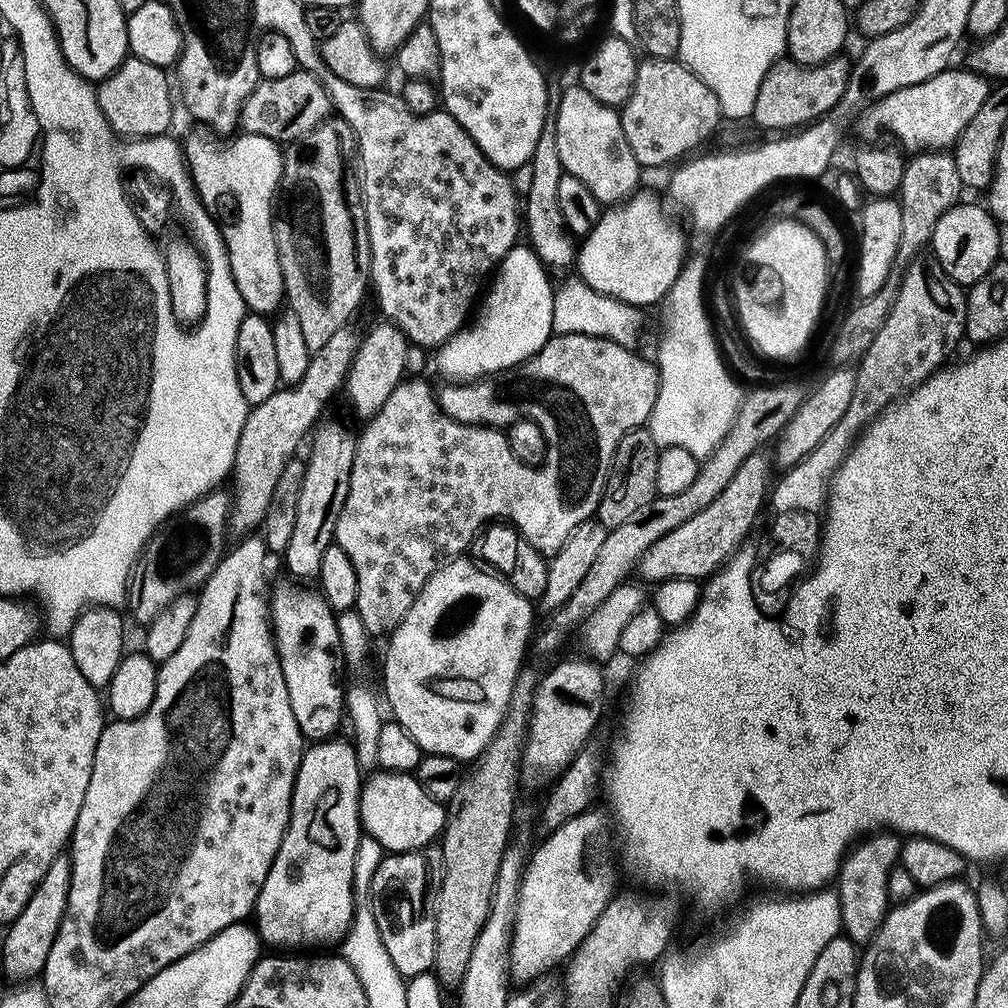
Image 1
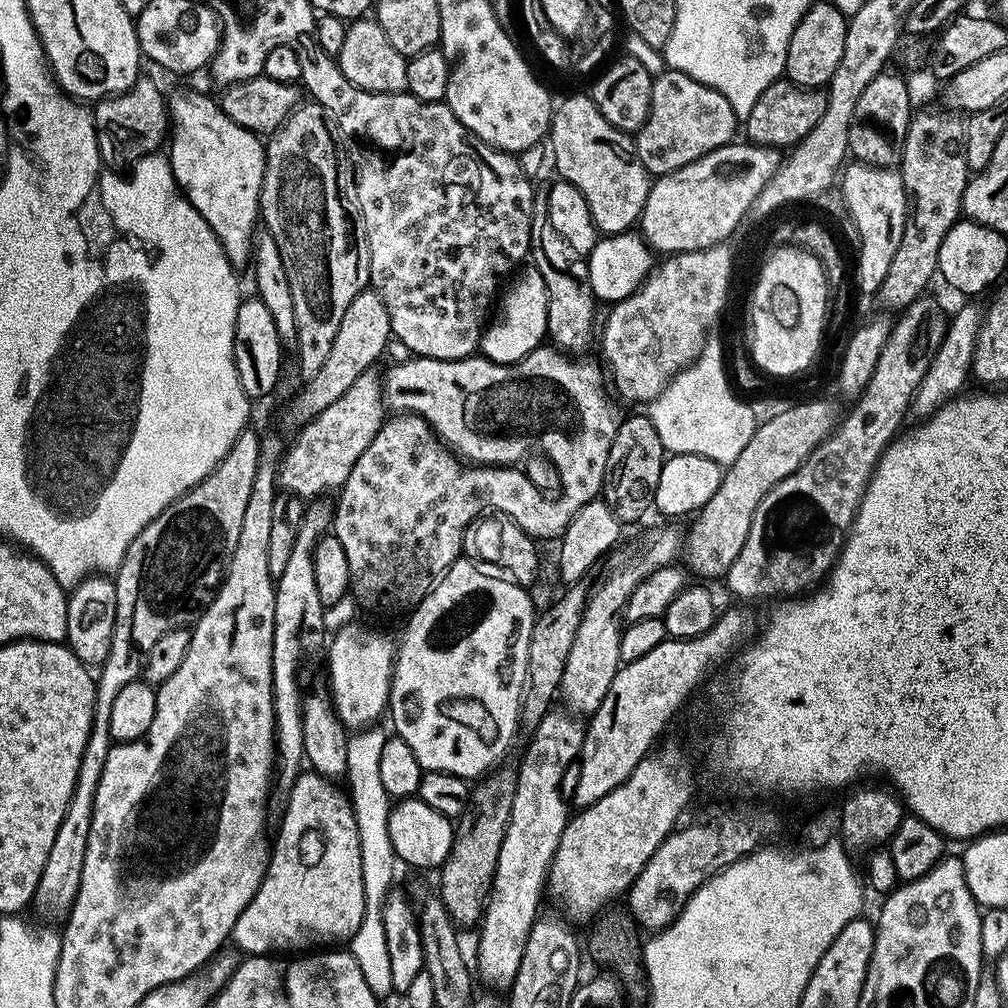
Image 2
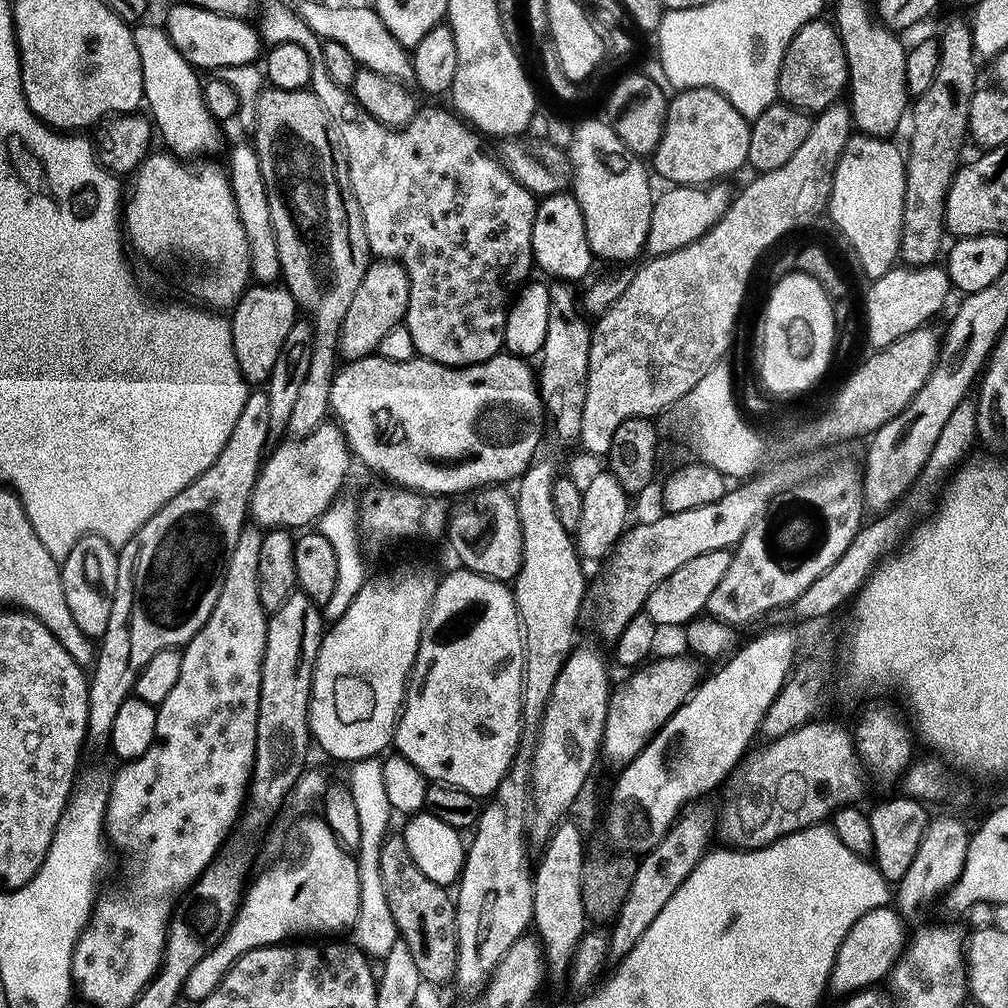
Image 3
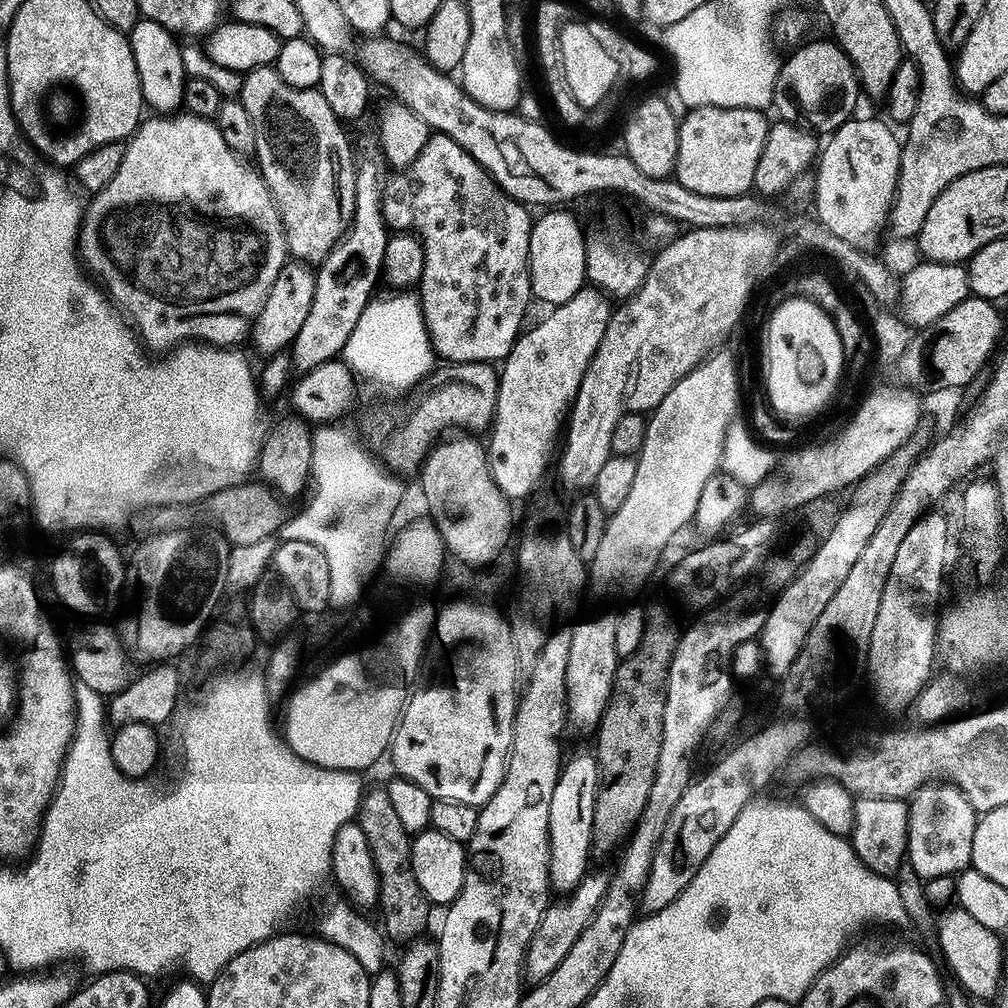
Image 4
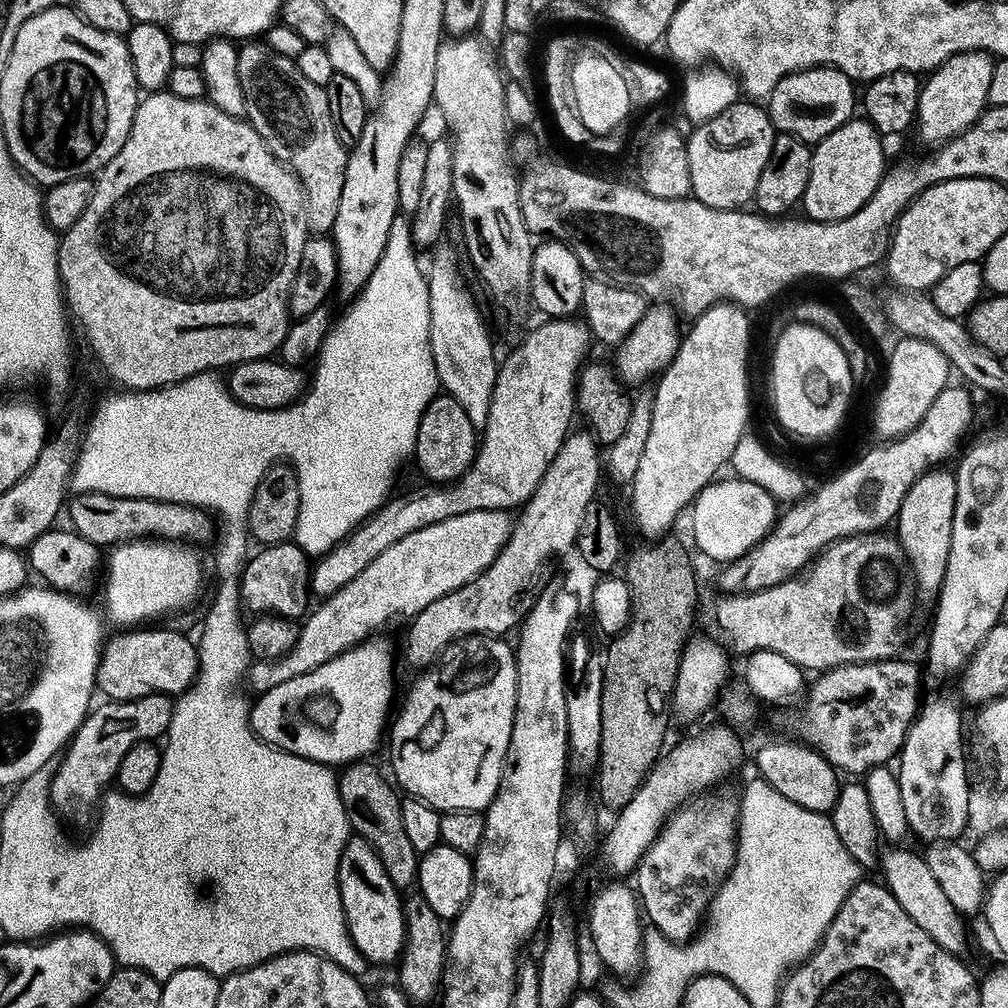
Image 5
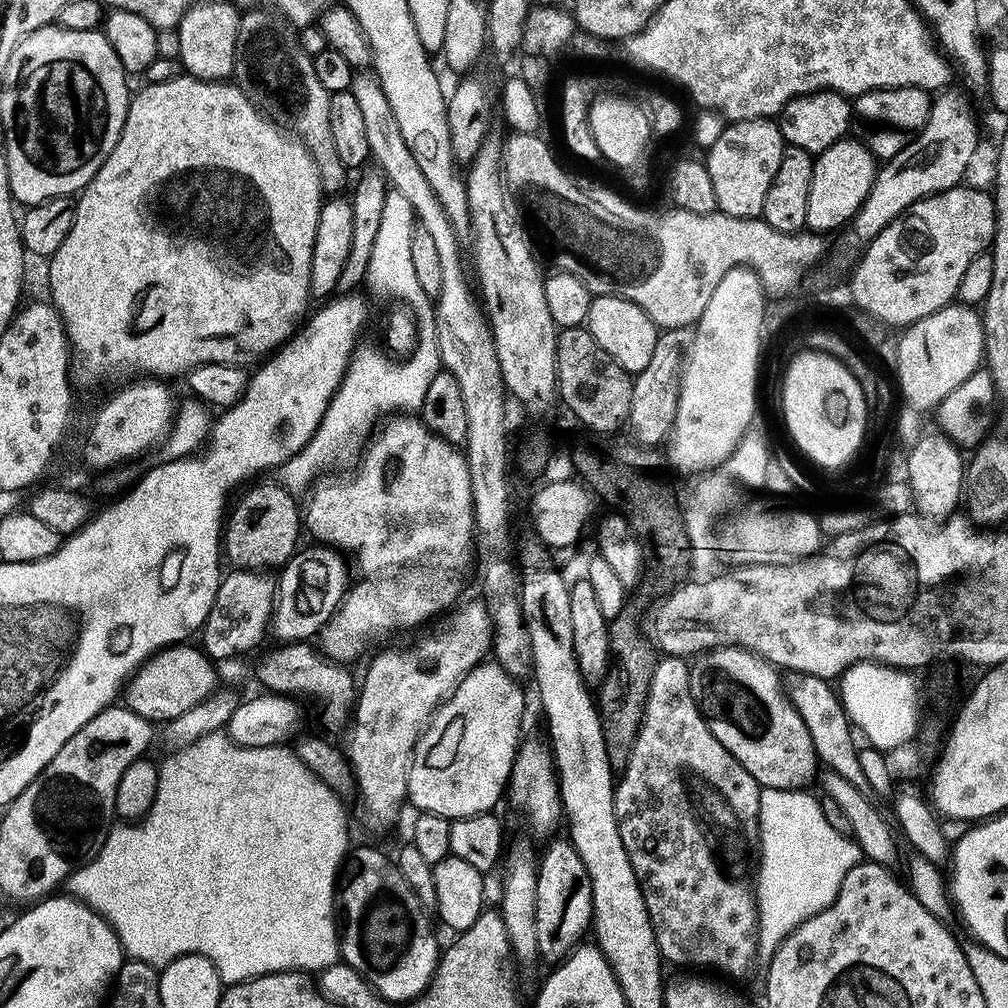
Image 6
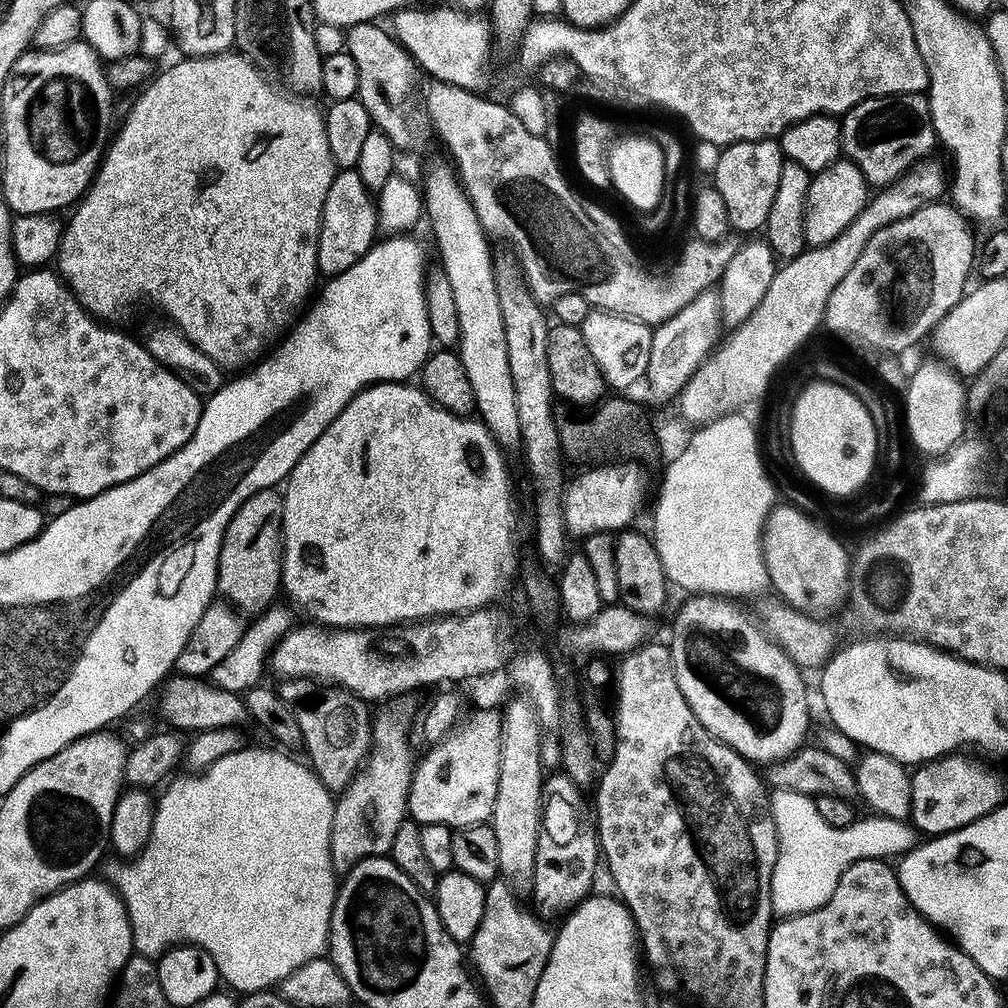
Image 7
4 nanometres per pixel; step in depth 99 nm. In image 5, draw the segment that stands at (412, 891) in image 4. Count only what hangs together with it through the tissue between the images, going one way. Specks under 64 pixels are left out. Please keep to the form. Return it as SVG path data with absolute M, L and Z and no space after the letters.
M357 760L339 771L339 796L347 812L349 827L355 835L370 842L371 848L379 855L387 876L398 890L407 889L410 882L417 881L419 853L411 845L402 821L401 797L396 794L393 783L382 776L381 772L368 760Z

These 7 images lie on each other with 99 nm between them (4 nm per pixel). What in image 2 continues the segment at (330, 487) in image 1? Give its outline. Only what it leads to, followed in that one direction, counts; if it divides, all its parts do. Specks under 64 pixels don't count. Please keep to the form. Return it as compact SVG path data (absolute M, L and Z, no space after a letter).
M316 498L304 512L296 528L294 550L290 550L290 562L278 574L274 587L274 638L272 639L272 701L276 711L276 754L278 757L278 775L275 777L274 792L280 798L291 792L296 777L302 771L304 758L304 739L302 738L302 691L296 681L296 671L300 668L300 659L325 635L323 616L325 606L318 598L318 586L314 578L316 544L321 536L329 535L332 519L336 517L336 500Z

